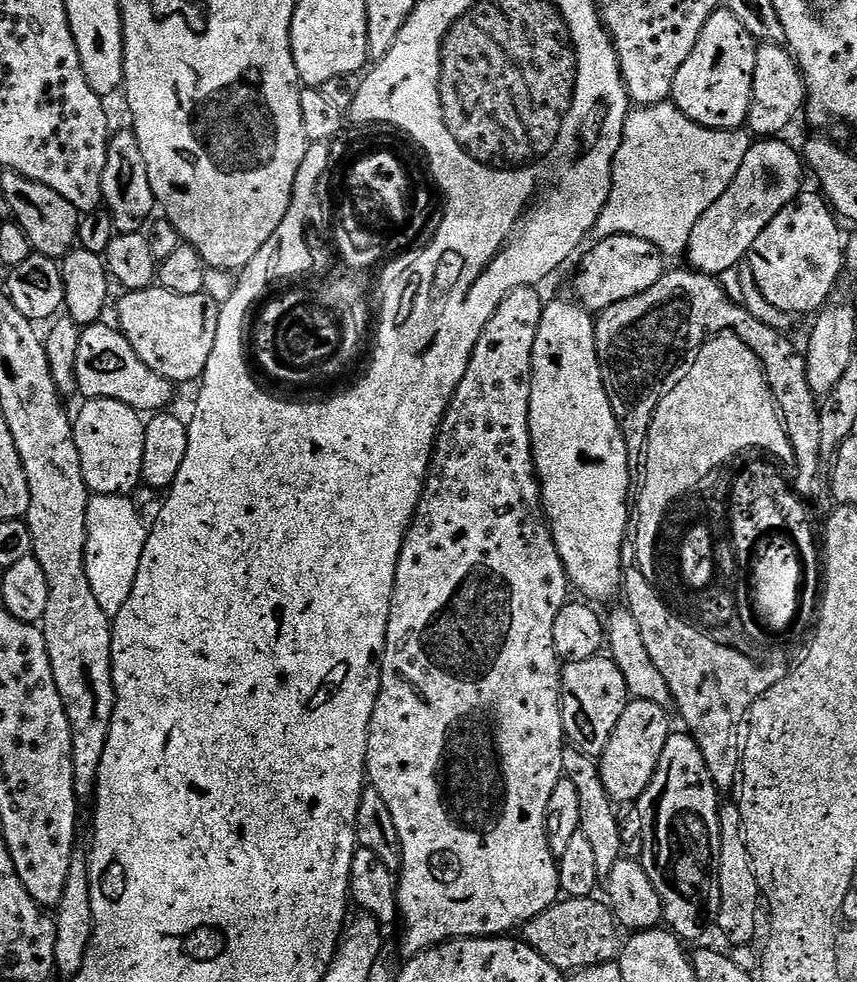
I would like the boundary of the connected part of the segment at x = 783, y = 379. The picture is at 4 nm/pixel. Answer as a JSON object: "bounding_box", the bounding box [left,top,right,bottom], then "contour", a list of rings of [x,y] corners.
{"bounding_box":[595,268,822,498],"contour":[[[684,268],[678,269],[677,272],[665,271],[664,275],[658,278],[658,282],[642,290],[642,294],[634,298],[626,298],[626,302],[614,302],[614,306],[610,306],[605,312],[595,317],[596,353],[602,370],[602,382],[610,398],[614,418],[622,430],[622,438],[626,442],[629,473],[636,478],[644,475],[644,453],[648,431],[654,414],[658,410],[658,402],[664,393],[671,385],[682,382],[682,378],[686,378],[686,370],[690,370],[697,350],[706,341],[720,335],[721,332],[733,332],[738,338],[742,338],[742,342],[746,342],[746,346],[750,346],[750,350],[754,350],[754,354],[760,359],[760,365],[764,368],[768,389],[772,392],[772,399],[776,401],[780,419],[788,432],[794,450],[795,491],[801,497],[816,498],[822,491],[822,485],[820,485],[822,463],[819,454],[821,449],[820,404],[816,392],[810,390],[803,355],[799,351],[796,353],[795,346],[778,329],[771,328],[766,321],[759,320],[754,313],[747,312],[740,304],[735,304],[728,297],[727,290],[720,285],[721,281],[717,277],[706,276],[703,272]]]}

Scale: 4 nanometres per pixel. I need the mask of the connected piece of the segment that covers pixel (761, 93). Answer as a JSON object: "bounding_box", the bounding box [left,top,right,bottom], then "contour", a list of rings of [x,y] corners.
{"bounding_box":[746,43,806,138],"contour":[[[761,43],[754,58],[754,82],[752,101],[748,111],[746,128],[756,138],[776,138],[792,124],[796,115],[801,115],[806,104],[804,75],[796,64],[796,57],[784,44]]]}

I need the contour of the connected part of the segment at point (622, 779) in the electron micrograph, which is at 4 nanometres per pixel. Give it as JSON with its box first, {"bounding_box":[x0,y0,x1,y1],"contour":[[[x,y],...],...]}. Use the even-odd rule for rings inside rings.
{"bounding_box":[598,699,670,805],"contour":[[[629,699],[622,710],[622,718],[618,718],[618,726],[614,726],[614,734],[610,734],[610,742],[606,742],[606,750],[598,757],[602,786],[606,786],[606,794],[610,794],[613,804],[635,805],[650,786],[670,735],[668,715],[667,709],[645,700]]]}

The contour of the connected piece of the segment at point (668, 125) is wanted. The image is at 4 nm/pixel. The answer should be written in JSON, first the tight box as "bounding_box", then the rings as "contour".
{"bounding_box":[594,102,753,257],"contour":[[[671,102],[650,104],[629,111],[624,123],[622,142],[612,163],[612,189],[604,209],[598,214],[594,232],[597,237],[633,236],[654,245],[665,257],[683,257],[688,251],[694,226],[726,194],[738,174],[746,154],[752,149],[753,137],[744,130],[704,128],[686,118]]]}

